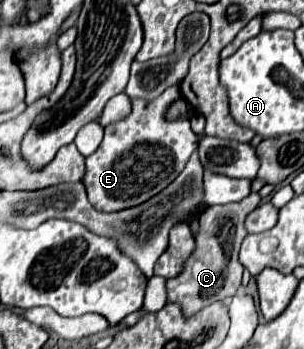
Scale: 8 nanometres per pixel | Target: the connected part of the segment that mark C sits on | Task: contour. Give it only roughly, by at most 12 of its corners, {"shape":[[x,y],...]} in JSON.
{"shape":[[261,197],[199,215],[195,251],[165,281],[185,317],[241,287],[243,221]]}

